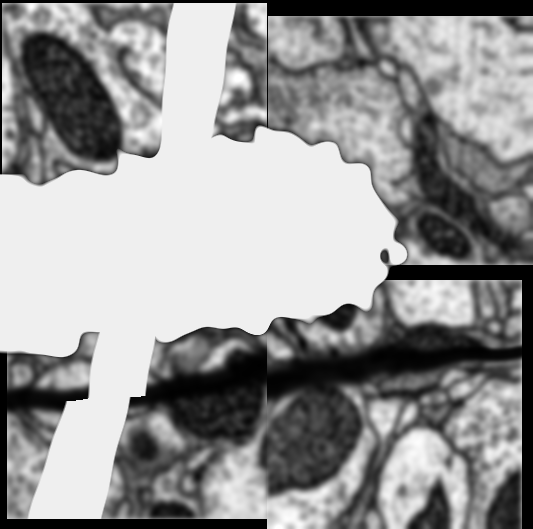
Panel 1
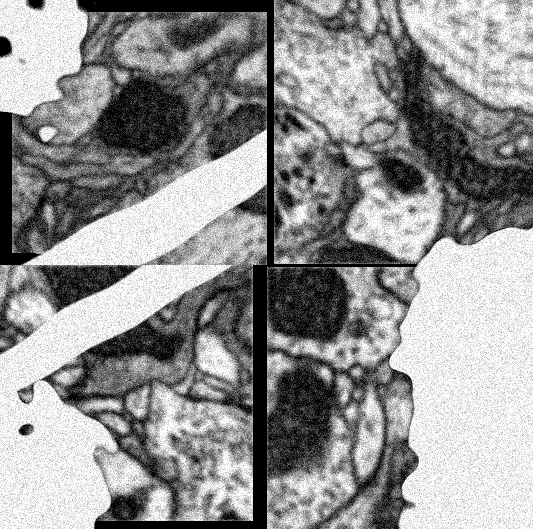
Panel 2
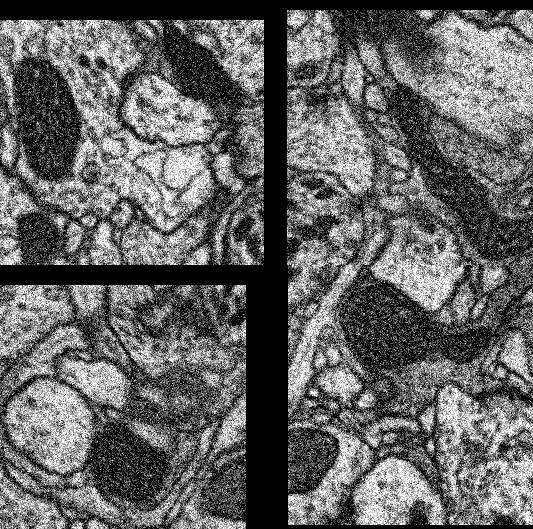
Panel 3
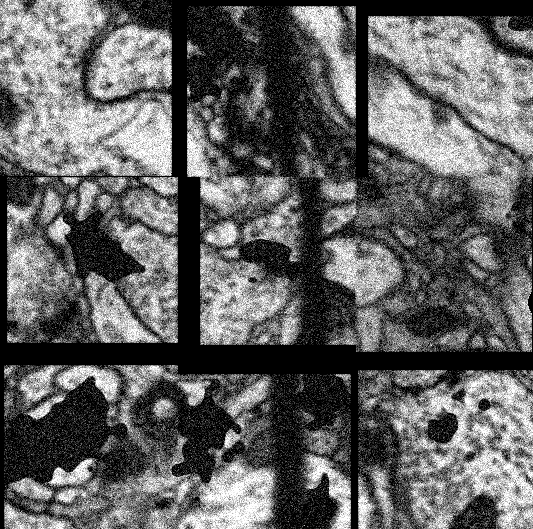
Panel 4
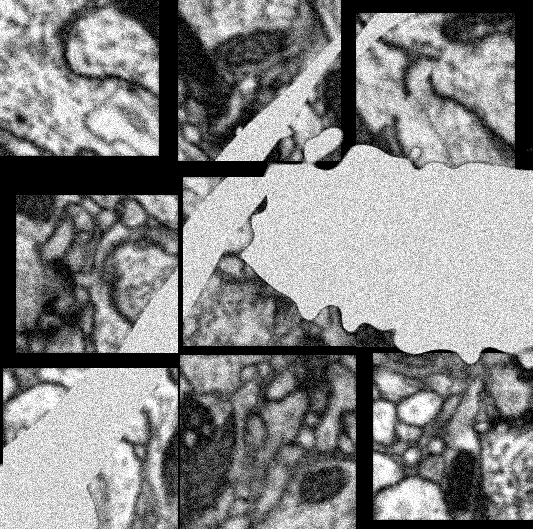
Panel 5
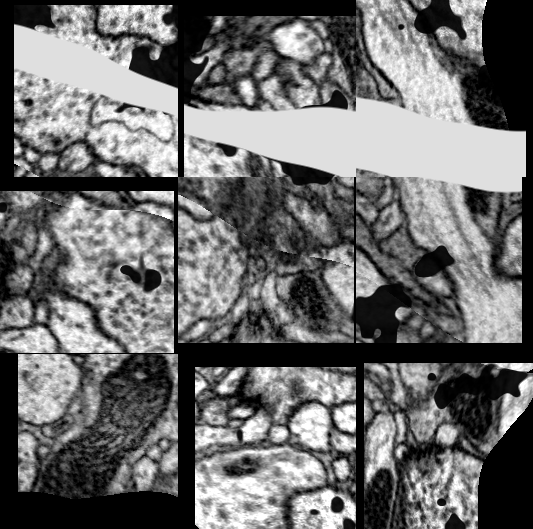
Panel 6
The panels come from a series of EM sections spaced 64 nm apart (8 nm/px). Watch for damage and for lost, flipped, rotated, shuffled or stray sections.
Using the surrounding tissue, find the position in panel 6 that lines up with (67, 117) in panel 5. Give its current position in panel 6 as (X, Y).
(69, 118)

